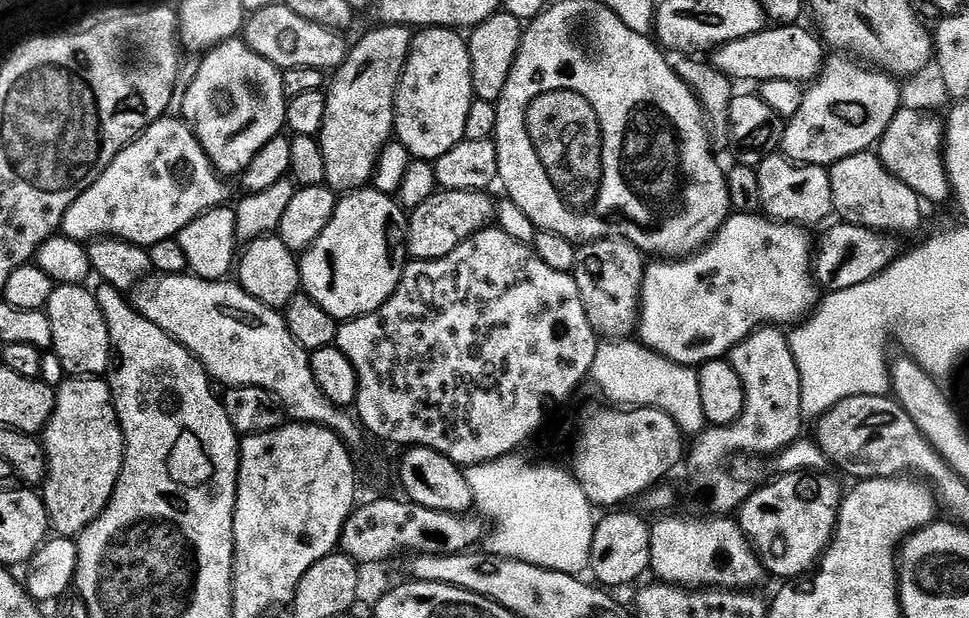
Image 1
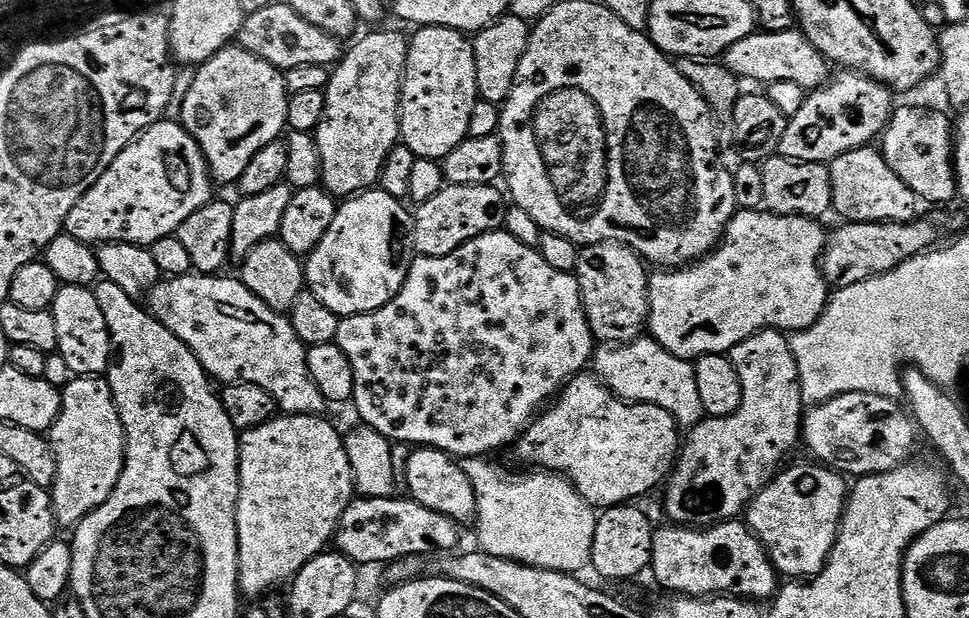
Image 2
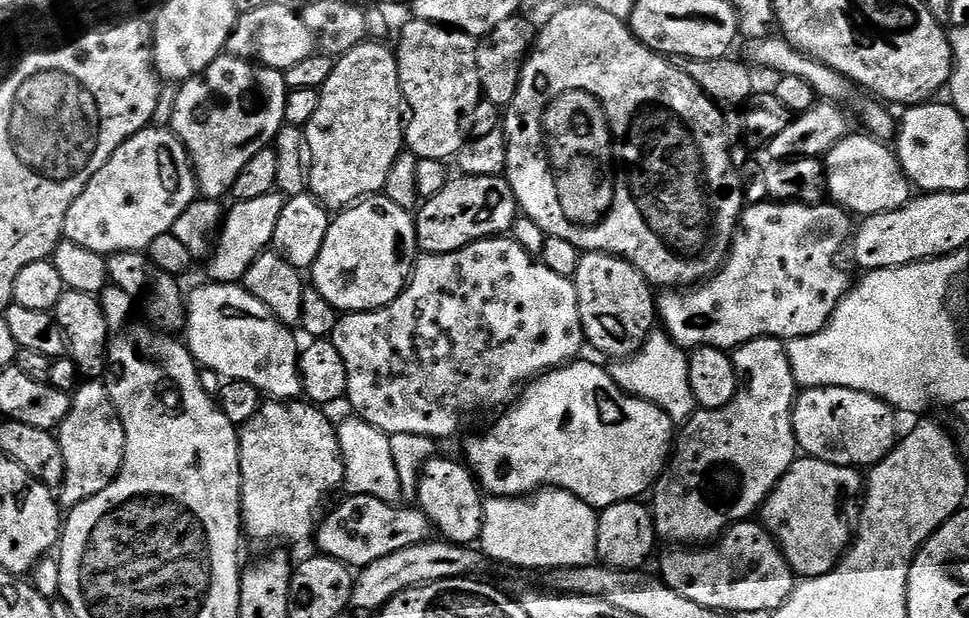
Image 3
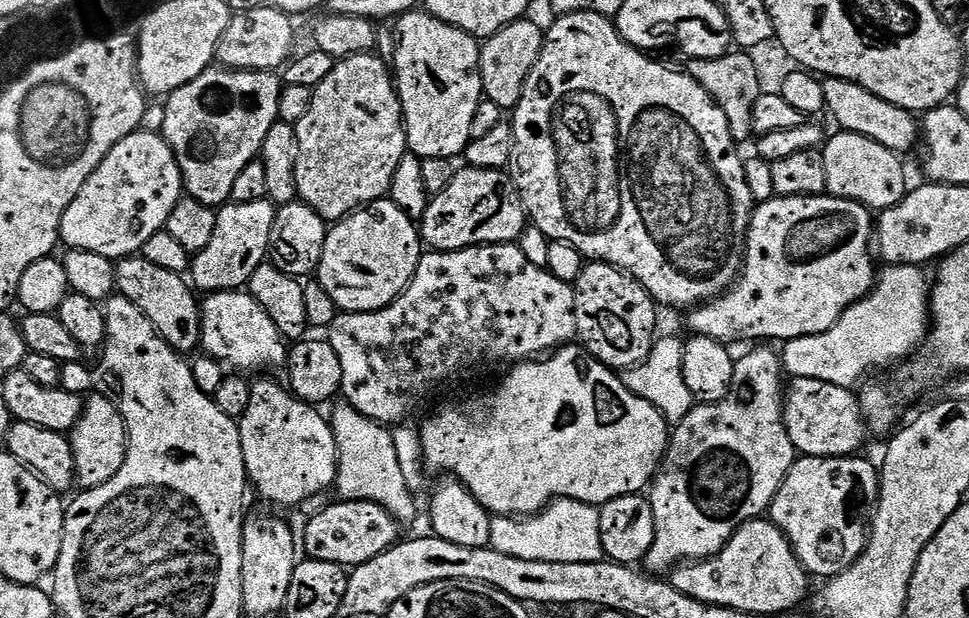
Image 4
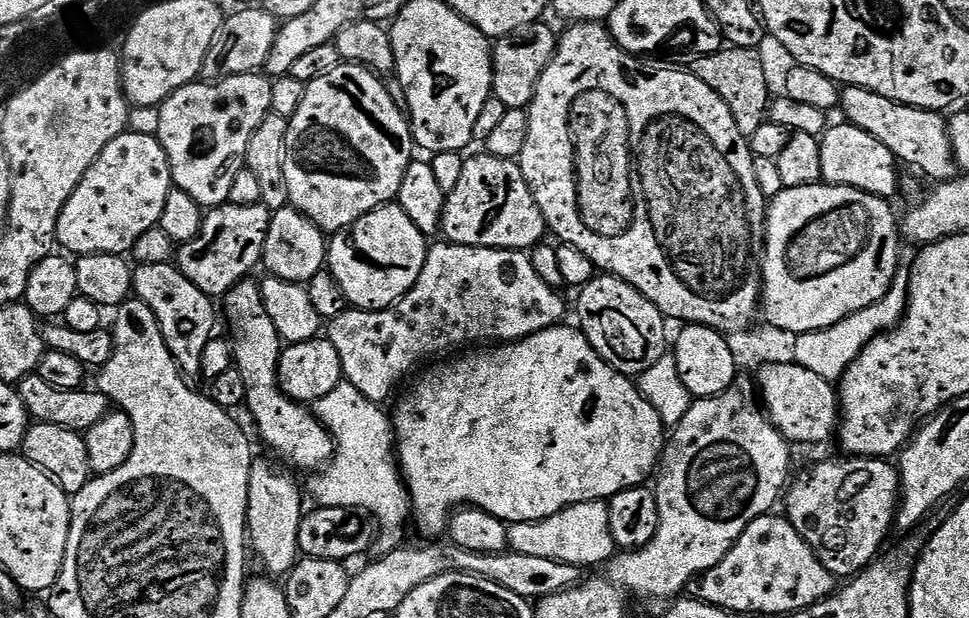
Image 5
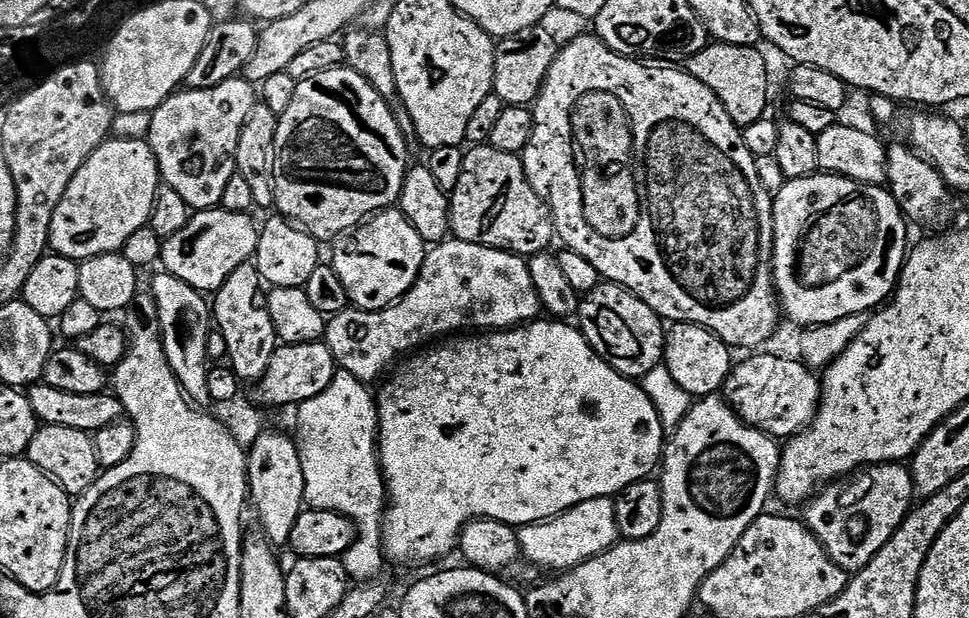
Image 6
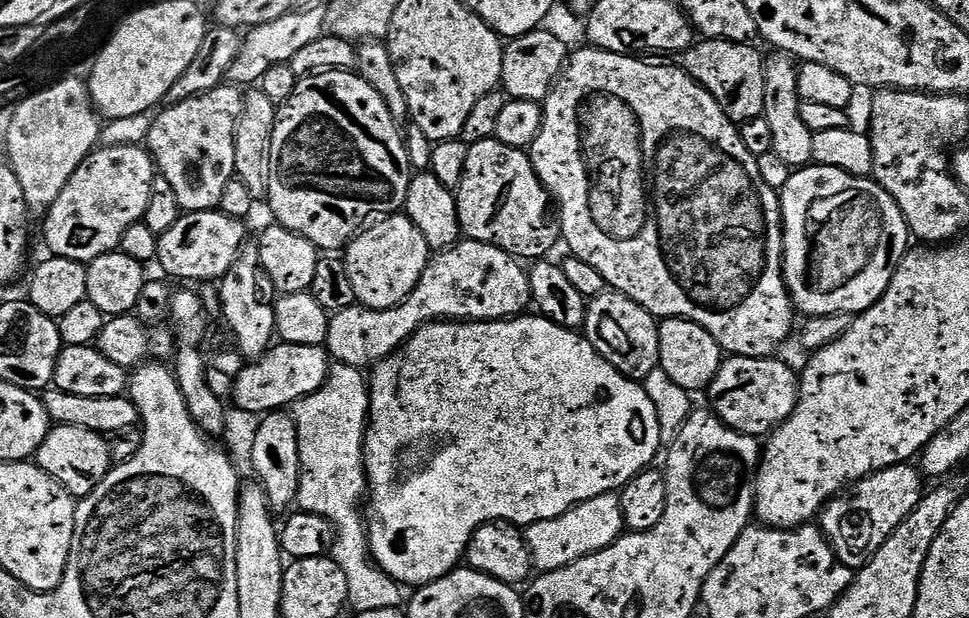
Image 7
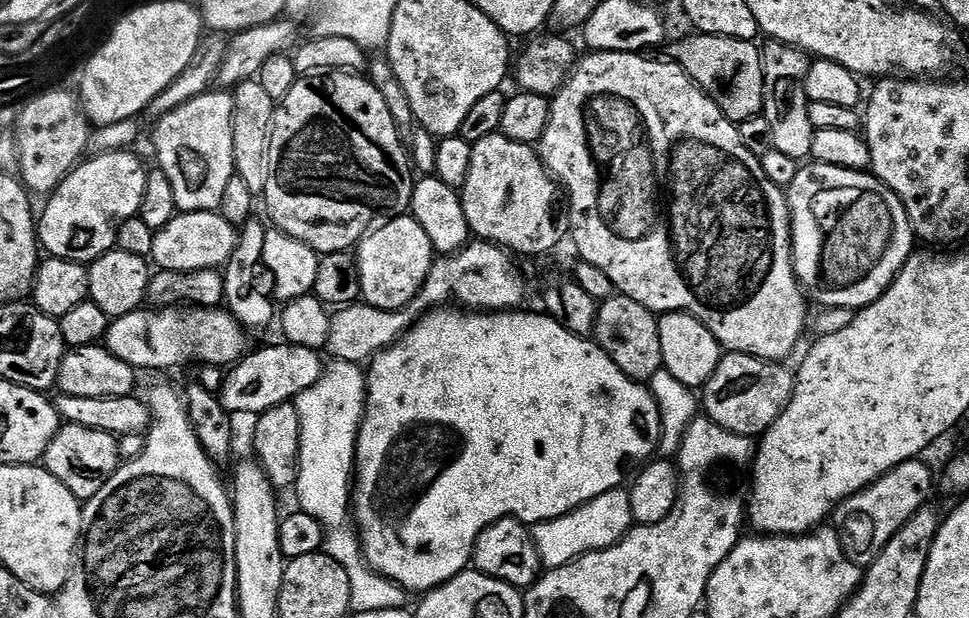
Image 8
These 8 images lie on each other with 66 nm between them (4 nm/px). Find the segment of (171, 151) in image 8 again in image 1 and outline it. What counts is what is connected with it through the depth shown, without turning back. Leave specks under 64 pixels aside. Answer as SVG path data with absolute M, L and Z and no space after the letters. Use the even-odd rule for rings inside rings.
M240 38L211 49L203 59L184 99L183 119L221 177L239 177L246 166L250 166L250 158L254 158L270 138L285 131L288 100L284 94L284 73L250 50Z

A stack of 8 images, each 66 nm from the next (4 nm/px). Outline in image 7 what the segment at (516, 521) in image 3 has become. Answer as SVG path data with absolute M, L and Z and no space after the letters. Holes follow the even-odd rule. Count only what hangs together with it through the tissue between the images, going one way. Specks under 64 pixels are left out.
M607 492L598 498L582 502L557 520L539 520L527 525L526 539L533 565L541 573L546 573L570 566L578 562L578 558L586 558L610 546L620 539L625 528L623 499L615 492Z

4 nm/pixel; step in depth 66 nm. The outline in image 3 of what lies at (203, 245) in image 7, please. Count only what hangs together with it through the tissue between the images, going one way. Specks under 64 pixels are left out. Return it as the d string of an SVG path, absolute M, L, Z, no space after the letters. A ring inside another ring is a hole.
M279 191L266 194L262 198L242 200L233 203L227 209L224 222L220 230L220 239L216 242L216 250L207 261L208 272L217 284L240 284L246 270L250 270L252 263L269 251L274 238L274 226L278 226L278 217L282 215L285 197Z

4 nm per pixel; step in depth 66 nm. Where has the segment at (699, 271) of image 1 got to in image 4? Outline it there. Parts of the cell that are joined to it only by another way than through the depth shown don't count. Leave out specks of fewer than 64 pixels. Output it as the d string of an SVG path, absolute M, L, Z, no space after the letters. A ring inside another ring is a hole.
M821 194L818 196L778 196L771 200L766 200L755 205L752 220L748 224L748 234L746 237L746 247L742 267L738 272L738 279L734 285L734 290L729 290L715 300L709 300L689 311L688 328L692 336L709 336L720 341L725 346L732 346L735 340L756 340L752 342L772 342L768 340L780 340L787 342L792 339L802 338L808 335L822 334L830 330L832 326L843 316L843 312L854 303L872 291L877 279L878 268L872 265L874 260L874 212L867 208L865 204L859 204L856 200L847 200L841 196L830 196Z

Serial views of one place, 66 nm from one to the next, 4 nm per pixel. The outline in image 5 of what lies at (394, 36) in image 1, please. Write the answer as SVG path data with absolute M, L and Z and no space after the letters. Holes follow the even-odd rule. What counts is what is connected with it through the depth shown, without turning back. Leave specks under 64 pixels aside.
M341 62L334 70L304 85L302 106L288 121L284 143L284 181L288 203L325 234L343 232L358 218L399 197L402 178L414 159L410 121L401 105L384 89L385 82L363 64Z

